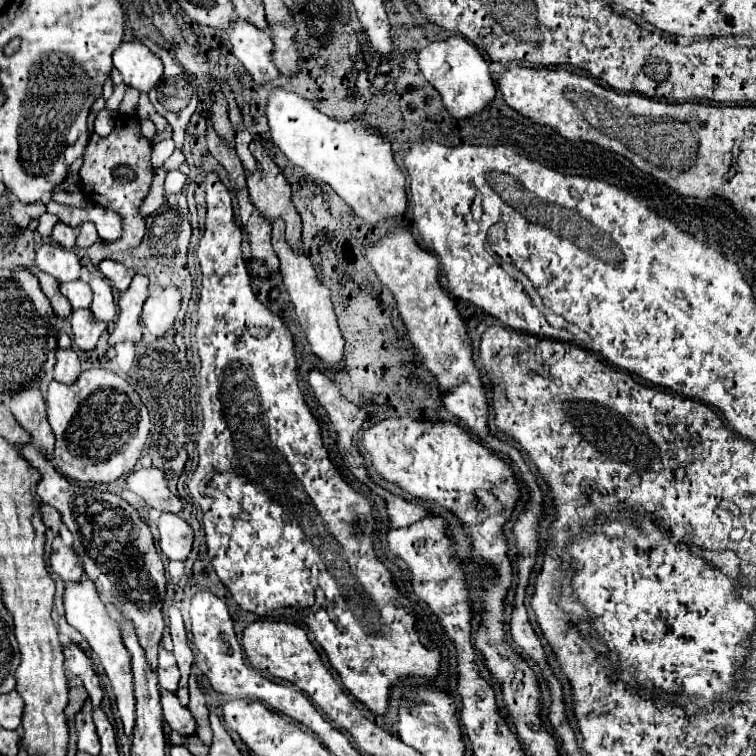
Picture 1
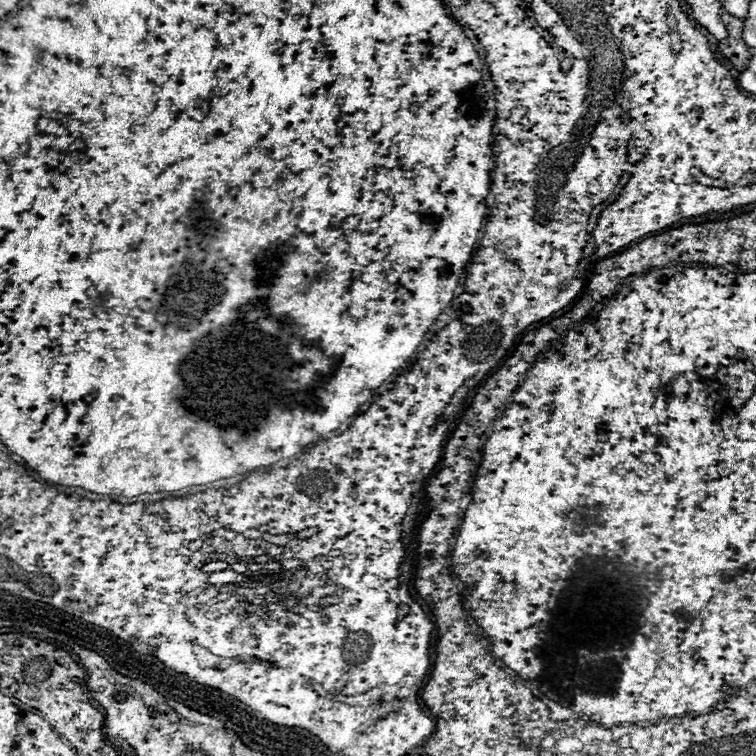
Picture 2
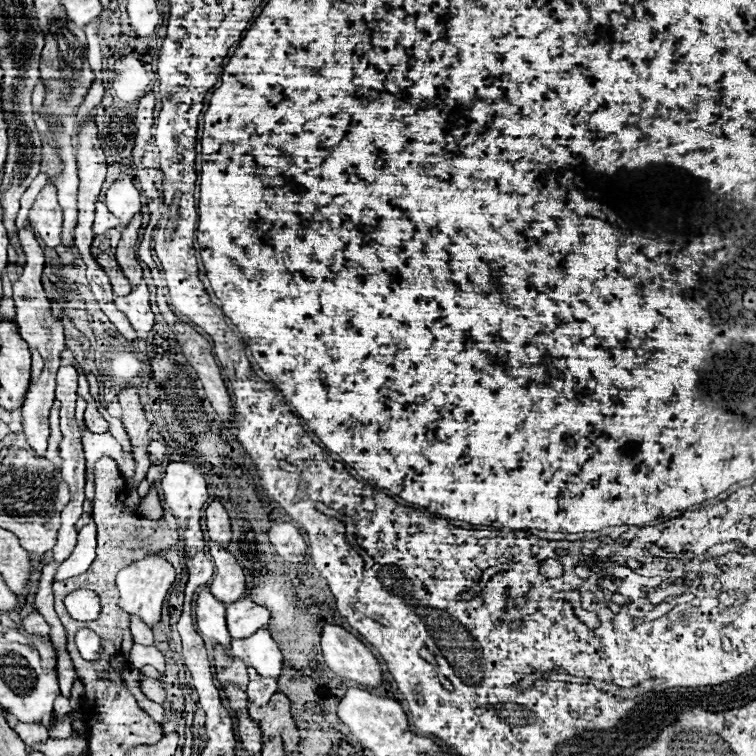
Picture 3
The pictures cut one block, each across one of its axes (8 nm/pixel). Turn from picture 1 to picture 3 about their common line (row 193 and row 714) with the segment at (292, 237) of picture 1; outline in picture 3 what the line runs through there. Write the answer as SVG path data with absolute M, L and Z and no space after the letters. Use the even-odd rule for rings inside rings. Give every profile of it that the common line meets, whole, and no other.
M276 692L266 706L250 704L248 712L250 712L250 718L258 722L264 742L280 734L284 740L286 754L292 754L296 750L300 736L298 736L296 722L292 720L292 714L290 714L290 700L284 694Z

